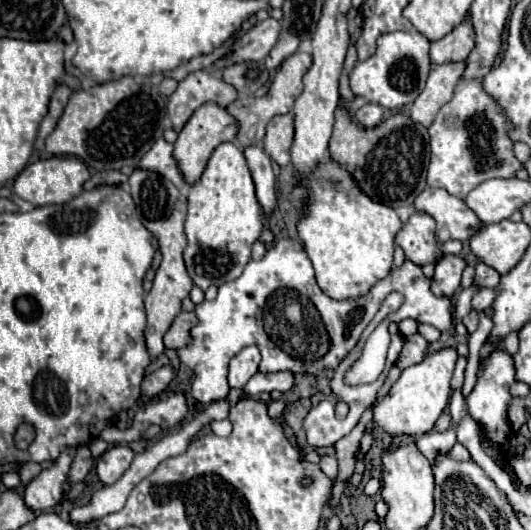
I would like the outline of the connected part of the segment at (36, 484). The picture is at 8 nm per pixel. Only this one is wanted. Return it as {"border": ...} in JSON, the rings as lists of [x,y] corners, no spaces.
{"border":[[[64,449],[62,455],[54,461],[54,465],[50,469],[44,469],[36,479],[32,479],[26,485],[24,503],[32,511],[40,513],[40,511],[50,509],[50,507],[60,503],[62,485],[68,479],[68,469],[70,469],[74,453],[76,453],[76,449]]]}

